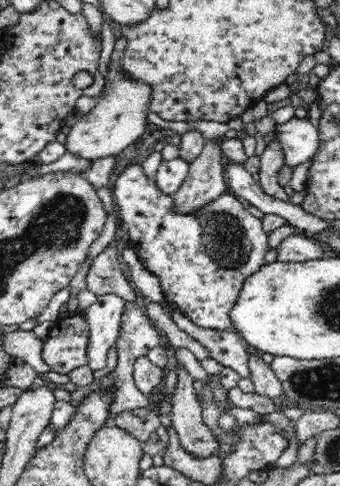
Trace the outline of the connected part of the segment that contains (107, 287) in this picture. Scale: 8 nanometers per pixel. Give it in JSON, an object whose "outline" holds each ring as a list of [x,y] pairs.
{"outline":[[[114,240],[93,258],[87,274],[86,288],[97,296],[117,294],[123,301],[135,304],[137,294],[121,270],[119,252],[120,245]]]}

